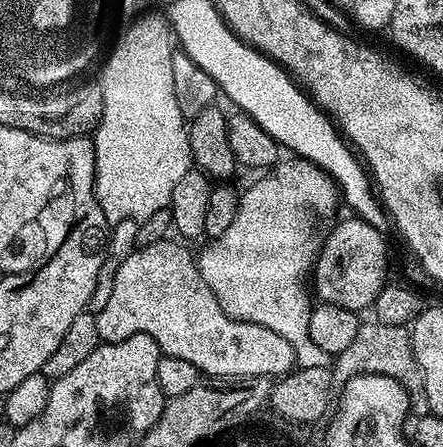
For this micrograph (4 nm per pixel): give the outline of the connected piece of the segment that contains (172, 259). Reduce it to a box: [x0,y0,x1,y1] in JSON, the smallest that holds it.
[94,237,296,379]

